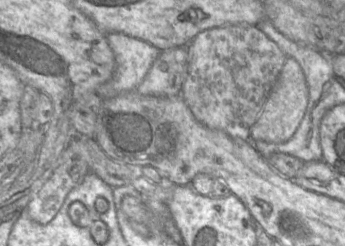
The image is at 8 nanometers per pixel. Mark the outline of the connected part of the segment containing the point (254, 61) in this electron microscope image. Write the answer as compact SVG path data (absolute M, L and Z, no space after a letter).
M247 24L204 30L186 48L188 70L181 97L194 117L208 128L250 140L251 128L288 56L258 26Z

